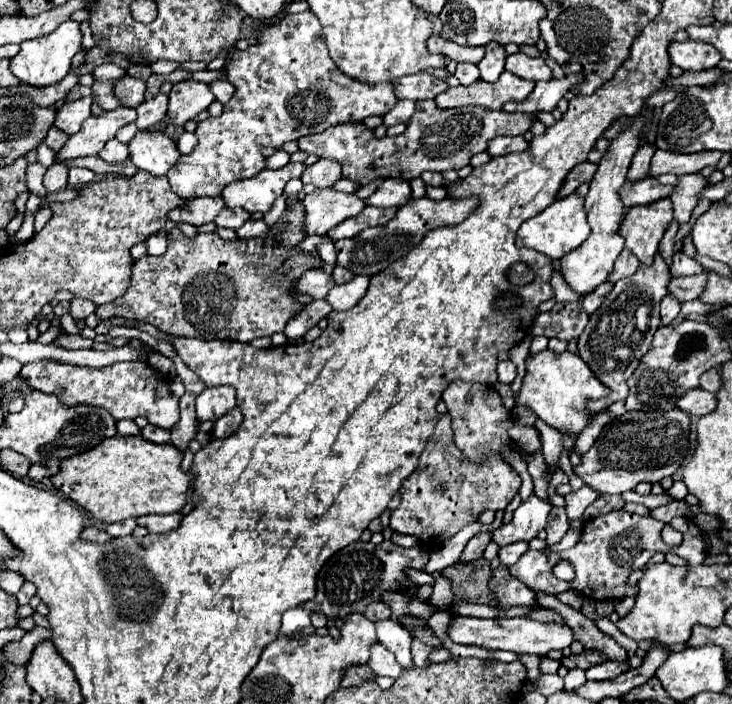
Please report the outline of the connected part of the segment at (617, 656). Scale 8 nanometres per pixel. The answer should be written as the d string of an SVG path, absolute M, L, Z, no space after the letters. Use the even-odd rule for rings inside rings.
M535 592L537 604L557 612L567 626L571 626L575 630L575 634L579 634L579 642L589 648L589 650L599 650L603 654L607 654L611 660L627 660L627 652L625 648L621 648L611 636L603 634L593 620L589 620L585 614L581 614L579 610L563 604L557 600L557 596L551 596L547 592Z

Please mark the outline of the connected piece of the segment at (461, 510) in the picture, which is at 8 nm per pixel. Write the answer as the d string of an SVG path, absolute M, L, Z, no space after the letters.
M443 414L435 426L435 434L419 456L417 470L401 486L401 506L391 512L391 530L419 538L423 548L437 550L459 528L475 522L485 510L505 510L519 492L521 478L501 458L491 458L483 466L475 466L455 446L451 418Z

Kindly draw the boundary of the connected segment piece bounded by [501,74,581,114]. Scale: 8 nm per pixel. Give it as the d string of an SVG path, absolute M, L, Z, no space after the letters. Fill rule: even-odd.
M571 74L561 80L549 80L549 82L537 82L533 92L521 100L521 102L507 102L501 110L503 112L525 112L525 114L535 114L535 112L553 112L559 104L559 100L577 84L581 82L579 76Z

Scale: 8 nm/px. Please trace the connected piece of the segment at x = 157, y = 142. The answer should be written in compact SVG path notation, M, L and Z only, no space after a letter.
M139 132L129 142L129 152L131 162L153 176L165 176L181 156L177 144L163 132Z

